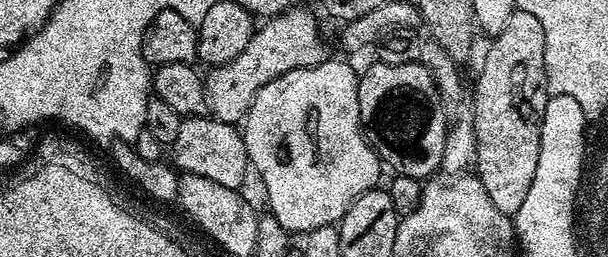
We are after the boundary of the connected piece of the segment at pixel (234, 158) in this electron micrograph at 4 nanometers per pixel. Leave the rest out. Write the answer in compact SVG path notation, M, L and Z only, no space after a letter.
M205 114L202 116L185 116L178 126L178 138L170 146L171 163L181 173L202 175L221 186L243 189L244 179L250 176L248 151L243 131L235 124L214 120Z

